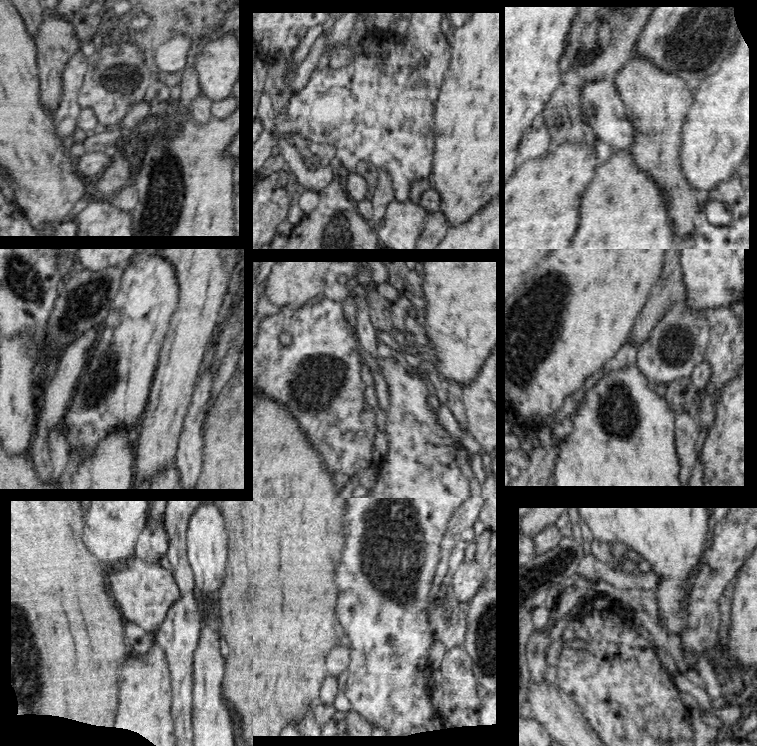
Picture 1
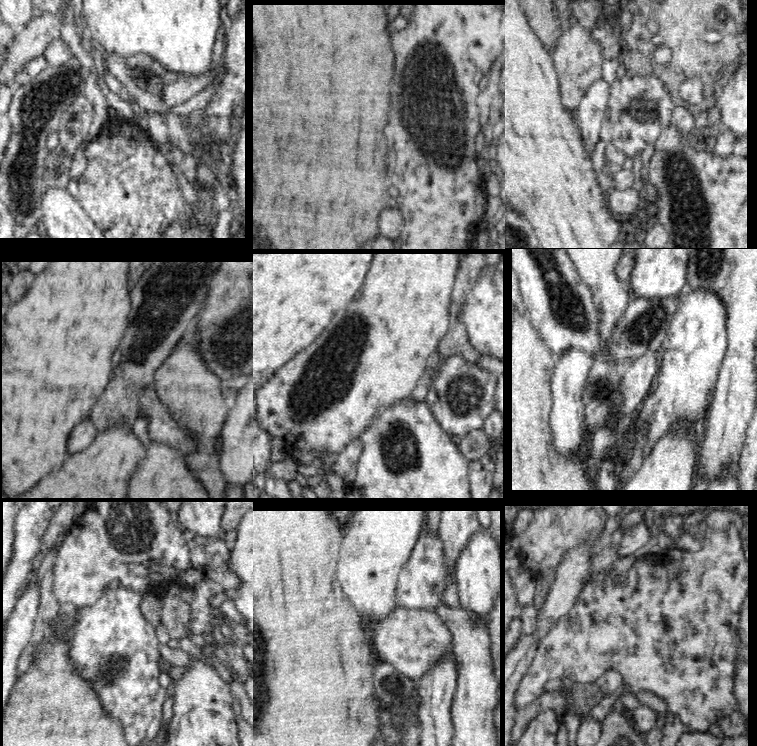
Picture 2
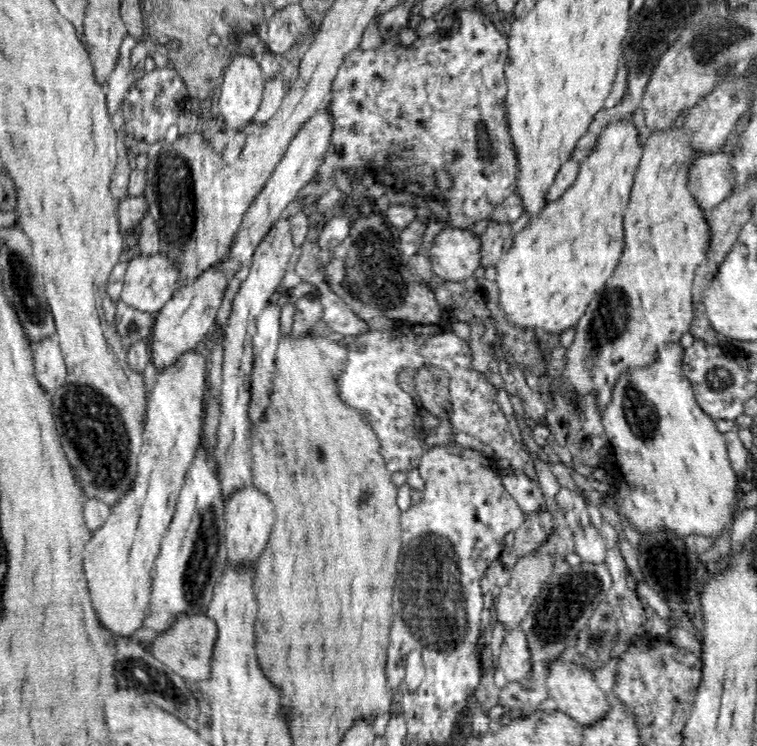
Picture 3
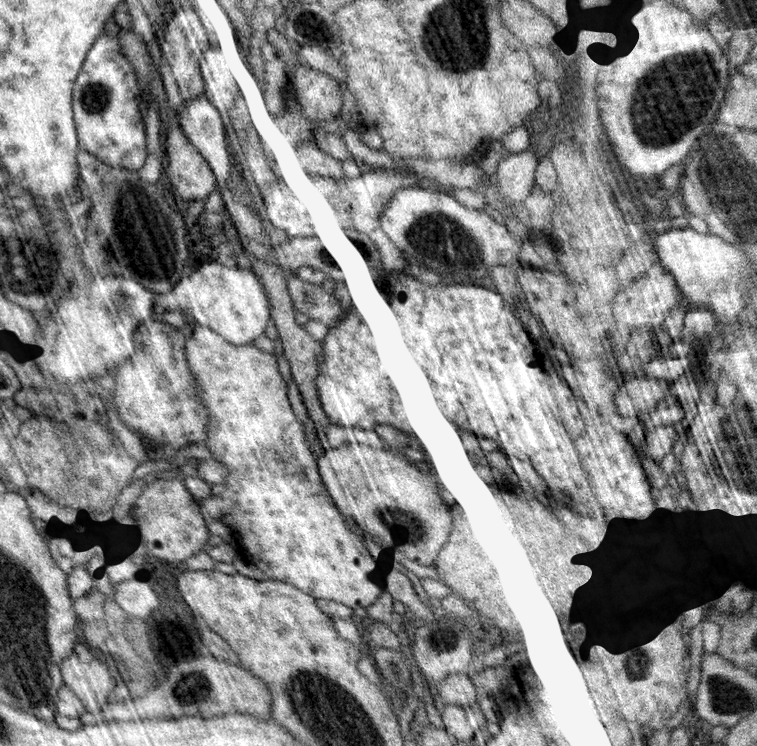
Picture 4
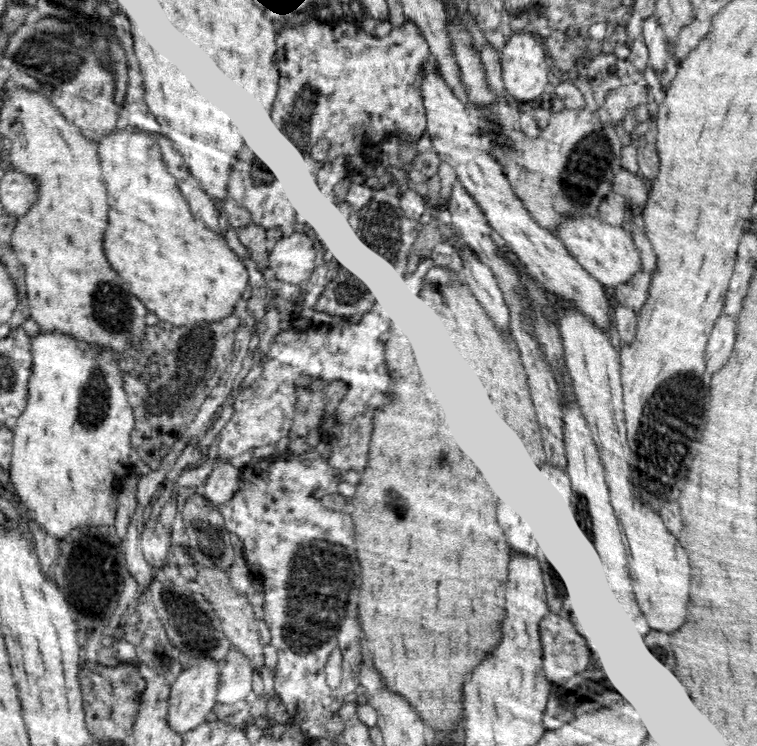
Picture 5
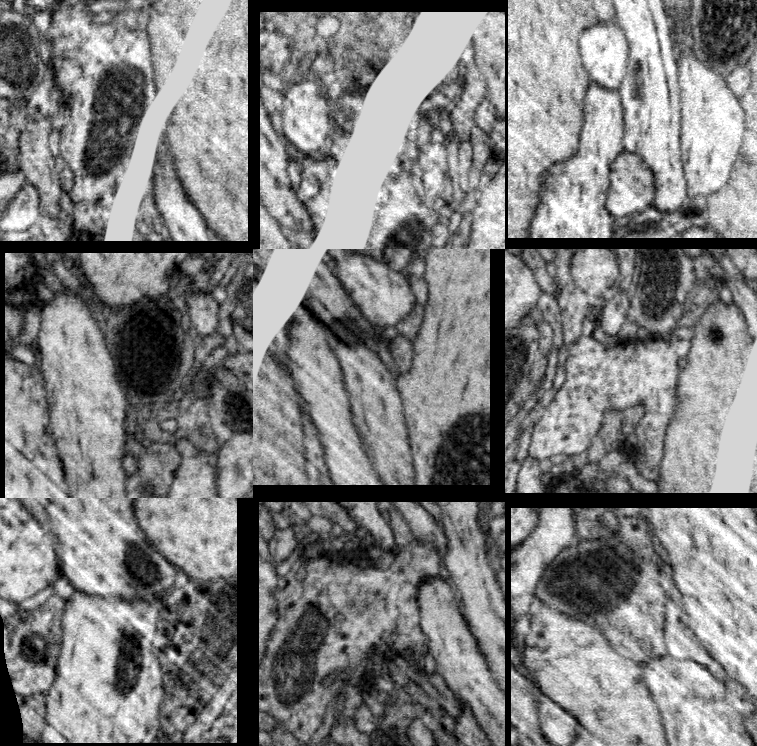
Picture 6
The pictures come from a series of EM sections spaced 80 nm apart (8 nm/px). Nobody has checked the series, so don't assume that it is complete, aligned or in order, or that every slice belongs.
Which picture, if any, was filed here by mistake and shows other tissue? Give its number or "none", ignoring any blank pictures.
4

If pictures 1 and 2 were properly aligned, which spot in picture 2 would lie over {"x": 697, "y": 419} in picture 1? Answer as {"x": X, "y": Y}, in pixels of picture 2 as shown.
{"x": 489, "y": 469}

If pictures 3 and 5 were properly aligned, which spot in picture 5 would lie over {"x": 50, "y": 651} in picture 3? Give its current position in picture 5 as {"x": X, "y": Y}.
{"x": 731, "y": 646}

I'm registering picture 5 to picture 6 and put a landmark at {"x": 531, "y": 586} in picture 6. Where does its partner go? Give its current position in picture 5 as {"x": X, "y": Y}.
{"x": 4, "y": 58}

